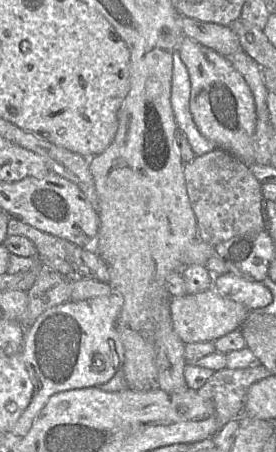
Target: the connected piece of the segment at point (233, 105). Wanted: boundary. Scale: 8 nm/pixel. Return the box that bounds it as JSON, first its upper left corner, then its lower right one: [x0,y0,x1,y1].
[178,38,256,164]

